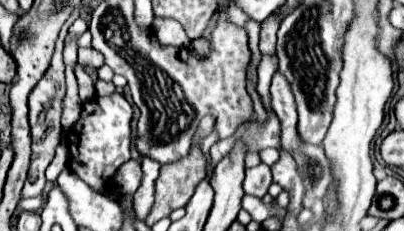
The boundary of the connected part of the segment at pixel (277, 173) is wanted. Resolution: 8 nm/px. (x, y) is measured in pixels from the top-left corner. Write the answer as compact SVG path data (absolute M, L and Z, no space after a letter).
M283 151L281 159L275 165L271 165L271 173L273 173L273 181L291 193L291 205L289 205L291 211L299 213L301 201L305 195L305 185L299 175L299 167L297 167L295 157L289 151Z

